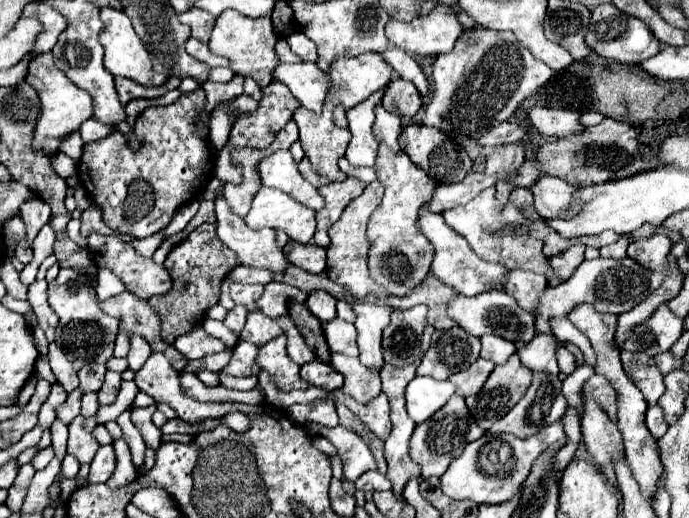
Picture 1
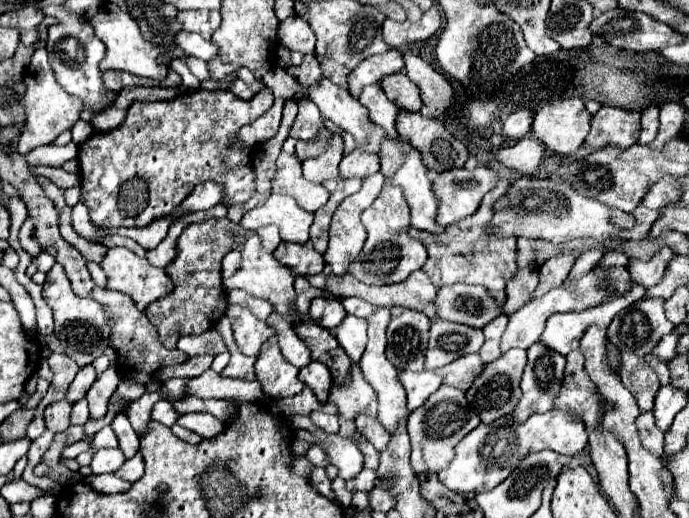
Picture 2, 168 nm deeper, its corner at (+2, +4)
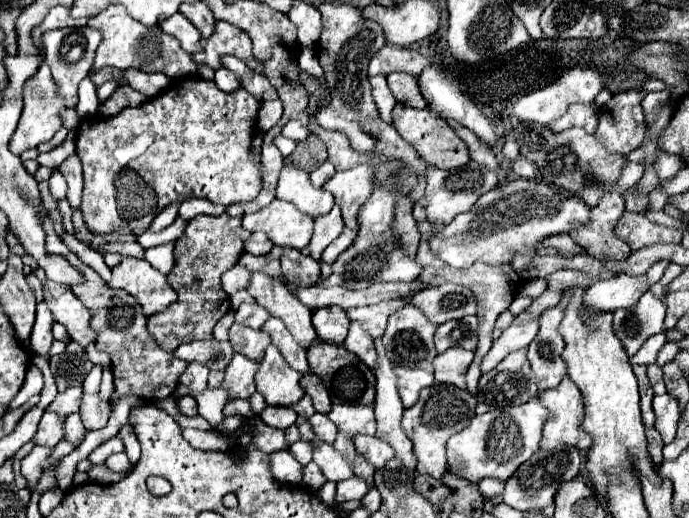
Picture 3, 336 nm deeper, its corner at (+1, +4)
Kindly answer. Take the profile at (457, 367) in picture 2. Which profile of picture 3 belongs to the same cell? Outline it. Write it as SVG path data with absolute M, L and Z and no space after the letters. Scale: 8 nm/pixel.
M450 347L450 351L444 351L434 357L434 377L438 383L452 383L460 389L466 387L464 375L468 371L468 365L474 359L474 351L466 351L462 347Z

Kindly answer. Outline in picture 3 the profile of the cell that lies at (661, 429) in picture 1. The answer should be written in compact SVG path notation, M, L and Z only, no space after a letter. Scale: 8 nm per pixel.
M652 427L652 429L646 429L646 439L648 439L648 453L652 457L652 463L658 467L662 463L662 439L658 435L658 431Z

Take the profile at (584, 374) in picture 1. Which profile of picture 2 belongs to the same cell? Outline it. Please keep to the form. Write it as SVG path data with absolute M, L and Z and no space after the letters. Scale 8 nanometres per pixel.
M555 409L547 413L535 413L527 419L527 423L521 425L507 421L507 417L501 417L491 425L481 423L455 445L455 457L445 471L439 471L439 481L455 493L469 493L469 491L479 493L503 483L513 473L517 463L521 463L521 459L525 459L531 453L551 449L563 455L575 455L585 445L587 445L587 433L583 429L581 419L577 419L573 411Z

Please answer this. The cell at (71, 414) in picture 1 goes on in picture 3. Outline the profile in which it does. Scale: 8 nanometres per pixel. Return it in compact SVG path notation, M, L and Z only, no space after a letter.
M46 411L38 423L38 431L32 437L32 441L36 445L44 445L44 447L54 447L64 435L64 419L56 413Z

